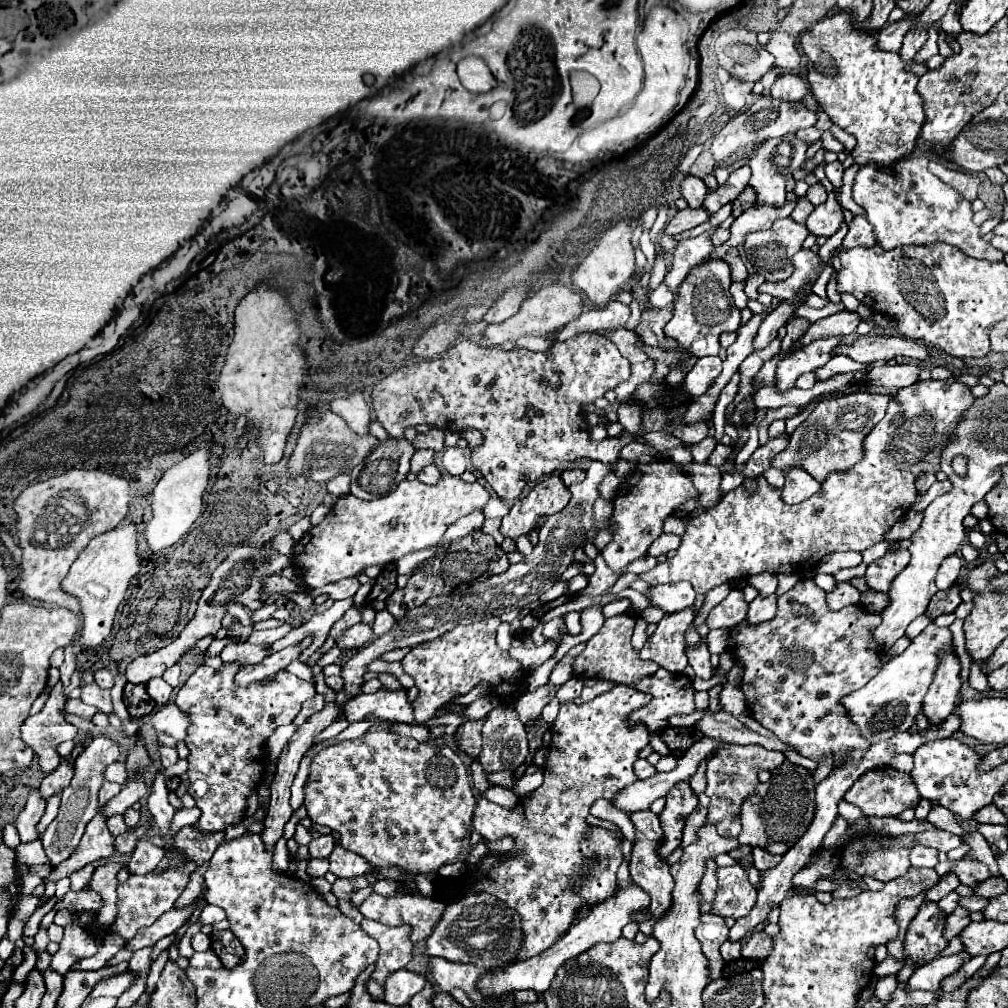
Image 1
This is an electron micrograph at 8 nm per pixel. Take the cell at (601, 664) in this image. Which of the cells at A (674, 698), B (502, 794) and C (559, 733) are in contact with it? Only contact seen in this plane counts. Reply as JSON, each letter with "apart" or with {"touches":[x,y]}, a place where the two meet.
{"A":{"touches":[646,677]},"B":"apart","C":{"touches":[623,684]}}

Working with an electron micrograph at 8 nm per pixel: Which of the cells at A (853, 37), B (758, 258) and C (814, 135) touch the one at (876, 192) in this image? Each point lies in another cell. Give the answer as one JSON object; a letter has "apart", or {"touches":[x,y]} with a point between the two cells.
{"A":{"touches":[883,169]},"B":"apart","C":"apart"}

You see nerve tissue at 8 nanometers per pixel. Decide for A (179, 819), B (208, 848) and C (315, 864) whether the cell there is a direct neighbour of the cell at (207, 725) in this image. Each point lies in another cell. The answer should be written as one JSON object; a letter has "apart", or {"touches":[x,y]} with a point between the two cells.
{"A":{"touches":[200,814]},"B":{"touches":[207,831]},"C":"apart"}

